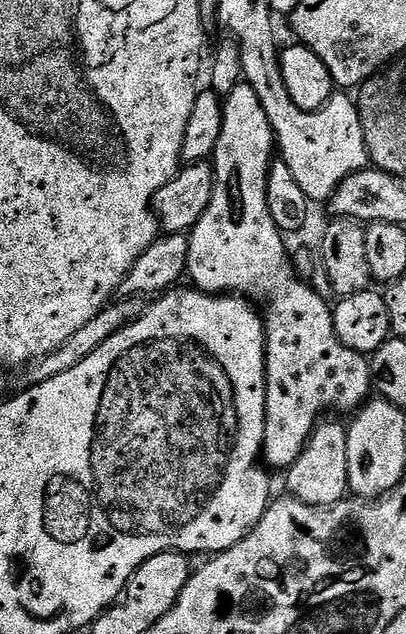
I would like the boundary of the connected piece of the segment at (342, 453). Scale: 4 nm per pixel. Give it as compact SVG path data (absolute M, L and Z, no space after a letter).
M332 420L317 422L304 446L304 451L300 453L296 463L289 466L286 471L287 493L311 506L333 506L345 501L349 493L348 457L346 456L348 427L343 421L341 423L328 421Z

